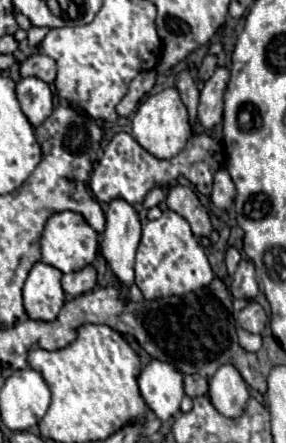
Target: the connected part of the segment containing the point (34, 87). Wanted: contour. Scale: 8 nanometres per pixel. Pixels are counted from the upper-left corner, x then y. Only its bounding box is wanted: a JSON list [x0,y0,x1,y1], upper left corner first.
[16,77,52,127]

